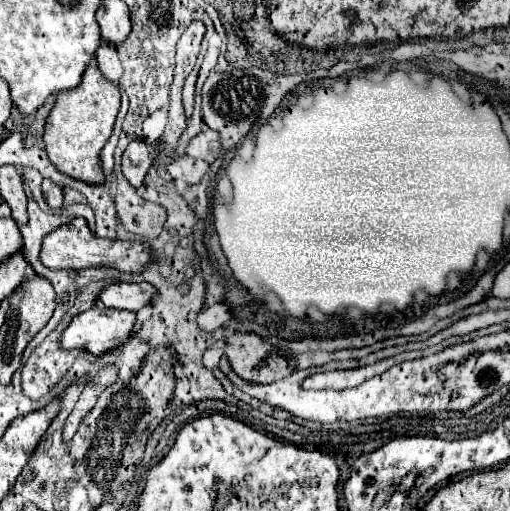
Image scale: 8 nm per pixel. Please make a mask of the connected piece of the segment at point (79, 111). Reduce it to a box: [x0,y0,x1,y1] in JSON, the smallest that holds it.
[44,62,120,184]

